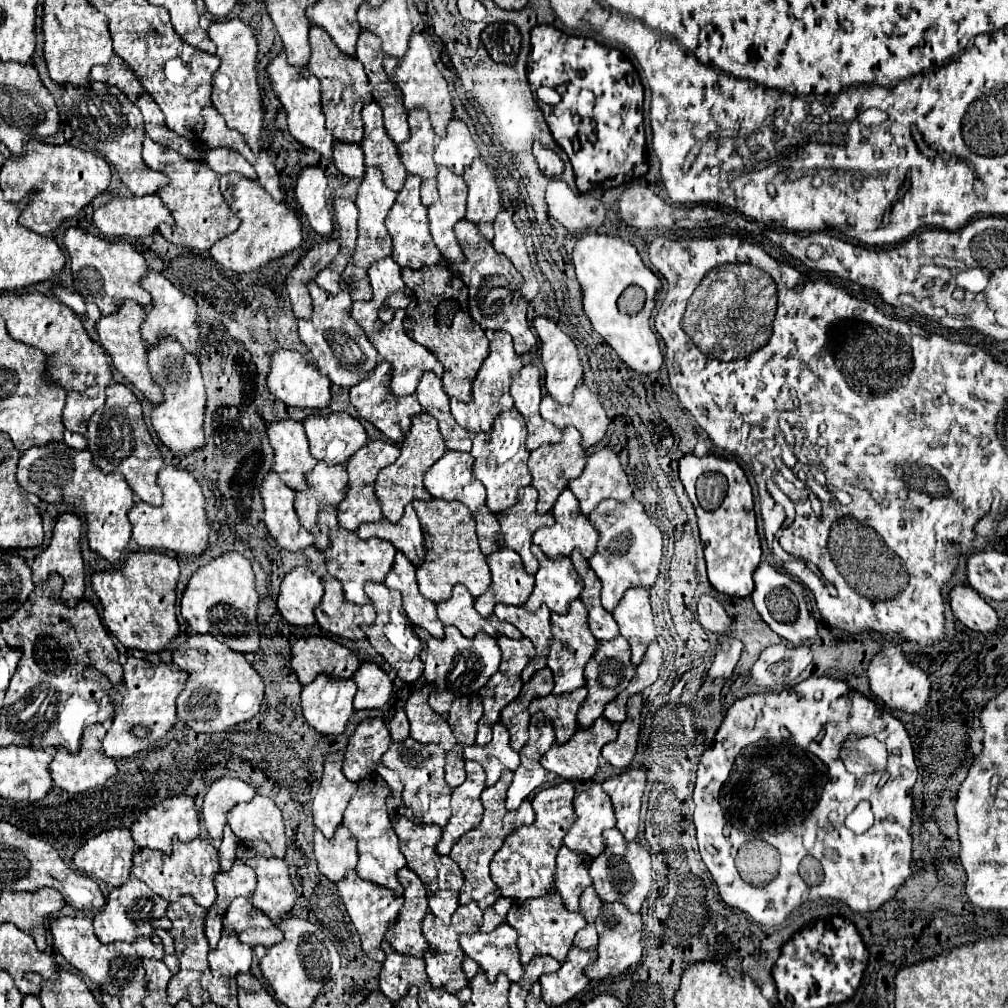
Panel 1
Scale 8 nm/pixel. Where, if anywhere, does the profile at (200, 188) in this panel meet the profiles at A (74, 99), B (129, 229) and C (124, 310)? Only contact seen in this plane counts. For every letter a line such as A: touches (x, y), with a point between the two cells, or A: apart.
A: touches (152, 168)
B: touches (169, 212)
C: apart

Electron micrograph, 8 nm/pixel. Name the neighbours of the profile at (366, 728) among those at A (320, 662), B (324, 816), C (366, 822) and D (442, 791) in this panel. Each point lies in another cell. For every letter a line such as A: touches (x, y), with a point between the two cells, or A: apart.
A: apart
B: touches (343, 771)
C: touches (366, 776)
D: touches (385, 752)

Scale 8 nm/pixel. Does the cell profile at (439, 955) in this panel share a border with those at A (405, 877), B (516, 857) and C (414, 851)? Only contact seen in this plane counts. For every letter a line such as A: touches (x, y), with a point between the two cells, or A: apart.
A: touches (423, 933)
B: apart
C: touches (443, 916)

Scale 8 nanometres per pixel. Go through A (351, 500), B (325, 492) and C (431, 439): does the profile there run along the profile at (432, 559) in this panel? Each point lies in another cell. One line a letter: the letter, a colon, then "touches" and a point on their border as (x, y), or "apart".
A: apart
B: apart
C: touches (421, 499)

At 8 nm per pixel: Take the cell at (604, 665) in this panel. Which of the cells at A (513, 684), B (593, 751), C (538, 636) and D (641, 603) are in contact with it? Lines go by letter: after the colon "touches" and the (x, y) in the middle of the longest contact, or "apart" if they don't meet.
A: apart
B: touches (592, 724)
C: apart
D: touches (630, 648)

